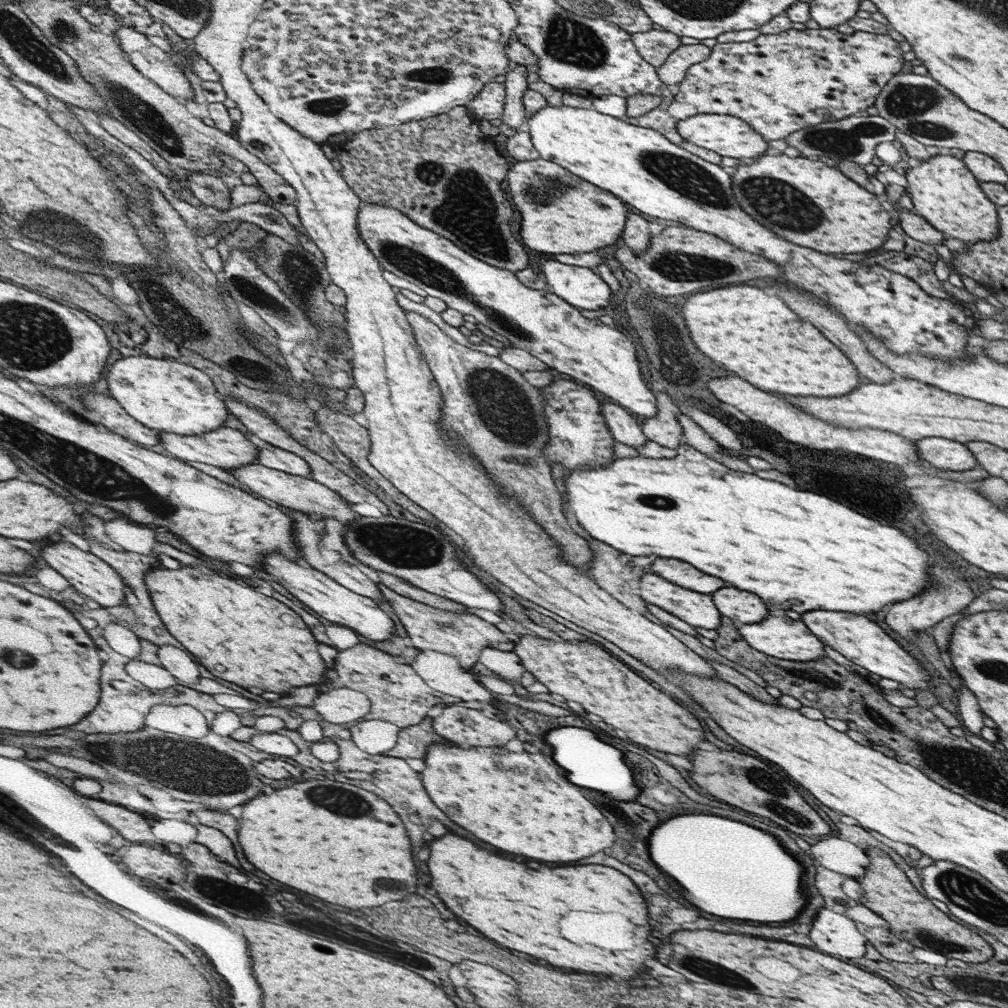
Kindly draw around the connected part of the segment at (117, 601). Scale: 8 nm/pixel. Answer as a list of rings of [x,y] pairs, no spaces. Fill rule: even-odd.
[[[65,541],[50,542],[48,546],[44,546],[42,558],[66,580],[69,580],[71,587],[74,587],[81,595],[84,594],[84,596],[95,600],[101,607],[110,608],[124,605],[124,585],[128,584],[104,559],[98,558],[90,551],[82,551],[74,544]]]

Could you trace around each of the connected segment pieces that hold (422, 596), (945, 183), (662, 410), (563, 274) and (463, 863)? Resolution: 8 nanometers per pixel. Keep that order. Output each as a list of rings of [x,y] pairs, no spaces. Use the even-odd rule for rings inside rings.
[[[361,563],[358,566],[370,580],[376,583],[385,584],[387,587],[397,591],[397,593],[402,596],[412,598],[440,610],[449,610],[450,612],[470,612],[470,610],[472,610],[472,608],[466,608],[458,604],[458,602],[452,602],[450,599],[444,598],[443,596],[432,594],[431,592],[422,590],[417,586],[408,584],[405,580],[395,577],[392,574],[388,574],[387,572],[374,570],[373,568]]]
[[[937,154],[922,160],[916,167],[910,167],[905,177],[909,184],[906,192],[914,205],[913,212],[925,218],[943,234],[967,244],[974,244],[979,240],[994,240],[999,235],[998,206],[984,194],[980,181],[966,168],[963,160],[949,154]]]
[[[655,391],[658,399],[657,413],[652,418],[645,418],[641,423],[641,429],[647,440],[678,449],[684,443],[683,428],[678,415],[680,409],[666,392]]]
[[[546,260],[540,268],[546,278],[547,289],[579,310],[600,311],[610,304],[610,286],[596,270],[554,260]]]
[[[444,834],[442,838],[436,838],[428,844],[428,850],[428,872],[432,876],[430,882],[448,910],[452,910],[459,920],[464,918],[470,926],[506,948],[548,960],[560,968],[606,976],[616,974],[620,978],[638,978],[640,972],[646,970],[644,960],[654,958],[656,948],[648,940],[650,924],[644,898],[634,882],[614,868],[584,864],[570,868],[540,866],[534,870],[526,864],[500,858],[456,834]]]

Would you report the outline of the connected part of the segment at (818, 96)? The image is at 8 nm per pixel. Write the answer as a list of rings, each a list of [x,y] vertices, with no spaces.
[[[822,27],[820,29],[807,28],[804,30],[790,28],[779,34],[761,34],[750,42],[717,43],[711,48],[710,56],[704,62],[698,62],[698,64],[690,66],[684,80],[675,87],[673,97],[676,102],[690,104],[702,114],[725,114],[738,118],[746,122],[746,124],[750,124],[766,140],[785,140],[787,136],[790,136],[790,134],[797,130],[802,130],[806,126],[838,121],[847,118],[847,116],[859,114],[866,110],[868,106],[873,106],[876,97],[882,92],[886,83],[895,74],[901,72],[900,69],[902,64],[904,64],[902,53],[899,42],[888,34],[854,31],[852,34],[846,35],[836,29],[823,29]]]

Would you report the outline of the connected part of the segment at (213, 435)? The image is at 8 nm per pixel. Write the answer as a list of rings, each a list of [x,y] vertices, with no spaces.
[[[219,426],[209,433],[199,435],[184,436],[178,433],[157,431],[160,434],[162,448],[166,448],[170,454],[174,454],[178,459],[189,462],[202,462],[210,466],[216,466],[226,471],[240,468],[240,466],[250,466],[258,464],[256,445],[246,439],[246,435],[241,431],[225,426]]]

